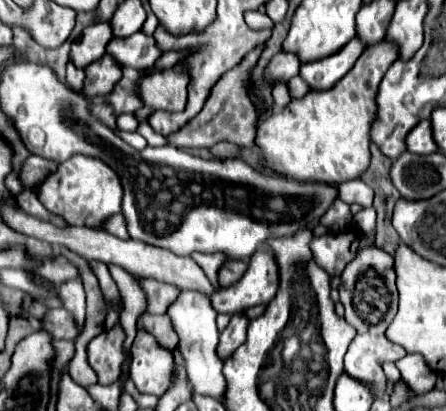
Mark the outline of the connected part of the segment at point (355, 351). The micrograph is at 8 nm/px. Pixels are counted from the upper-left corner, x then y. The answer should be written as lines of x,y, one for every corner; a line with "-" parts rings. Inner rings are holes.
375,244
365,250
359,250
355,260
351,260
351,264
341,274
339,294
341,294
341,304
345,306
345,320
357,330
357,338
351,342
349,352
345,356
345,374
359,382
371,384
377,392
391,394
389,380
383,372
383,362
397,362
407,354
401,346
385,338
385,330
397,312
393,256
385,254

